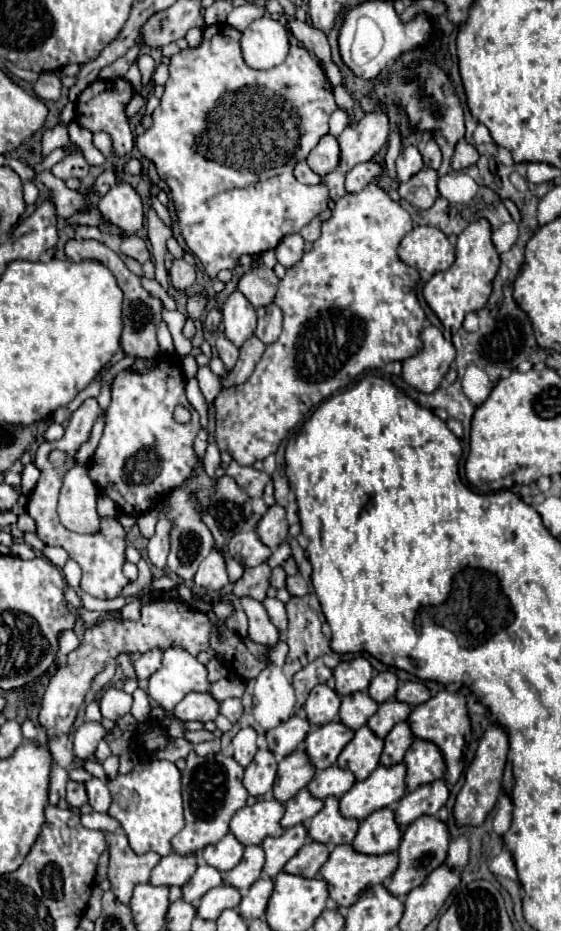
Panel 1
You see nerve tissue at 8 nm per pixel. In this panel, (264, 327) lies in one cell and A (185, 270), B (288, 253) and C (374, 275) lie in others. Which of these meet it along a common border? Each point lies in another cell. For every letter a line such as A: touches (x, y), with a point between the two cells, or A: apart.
A: apart
B: apart
C: touches (282, 323)

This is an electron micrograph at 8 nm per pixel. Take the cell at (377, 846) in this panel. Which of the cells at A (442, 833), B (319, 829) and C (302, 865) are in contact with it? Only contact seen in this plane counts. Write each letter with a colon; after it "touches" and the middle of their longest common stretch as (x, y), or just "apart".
A: touches (400, 841)
B: touches (357, 832)
C: apart

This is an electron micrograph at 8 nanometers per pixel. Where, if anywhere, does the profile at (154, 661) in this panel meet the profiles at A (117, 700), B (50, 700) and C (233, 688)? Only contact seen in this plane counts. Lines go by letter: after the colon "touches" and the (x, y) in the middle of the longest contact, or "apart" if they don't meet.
A: apart
B: touches (154, 647)
C: apart

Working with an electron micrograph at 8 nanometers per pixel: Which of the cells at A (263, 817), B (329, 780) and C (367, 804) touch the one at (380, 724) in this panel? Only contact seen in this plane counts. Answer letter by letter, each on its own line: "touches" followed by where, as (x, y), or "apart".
A: apart
B: apart
C: apart

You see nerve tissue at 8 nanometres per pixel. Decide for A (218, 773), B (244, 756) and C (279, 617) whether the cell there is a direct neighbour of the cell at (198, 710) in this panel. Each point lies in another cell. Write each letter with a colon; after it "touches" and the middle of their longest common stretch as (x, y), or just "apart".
A: apart
B: apart
C: apart

